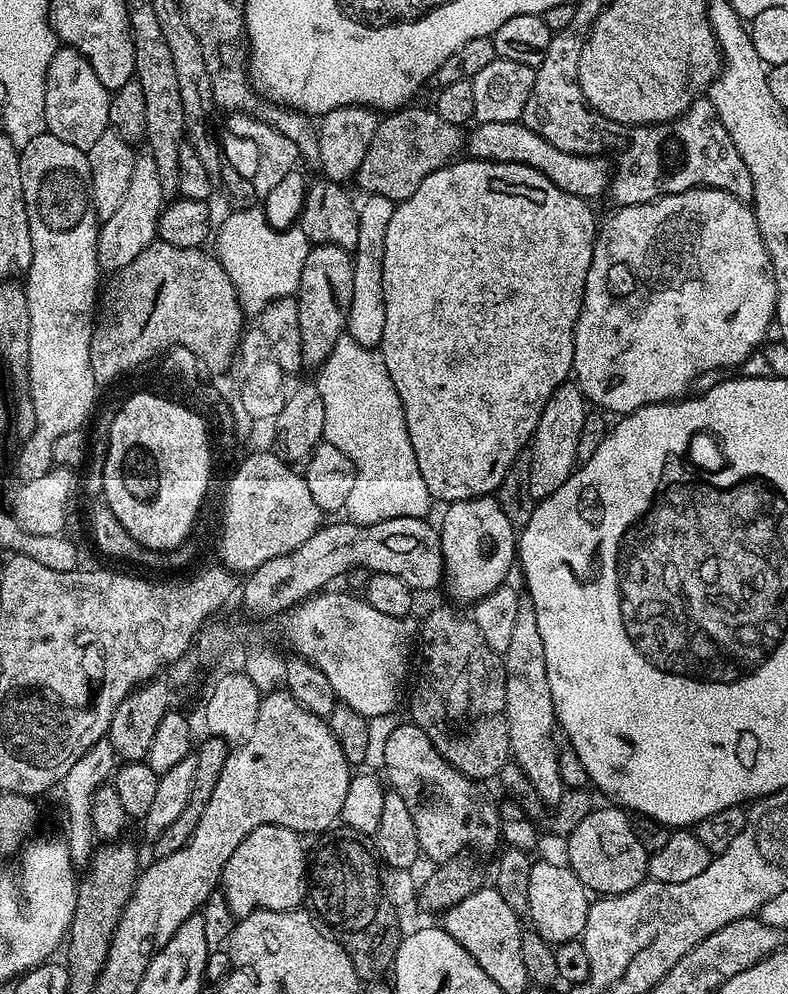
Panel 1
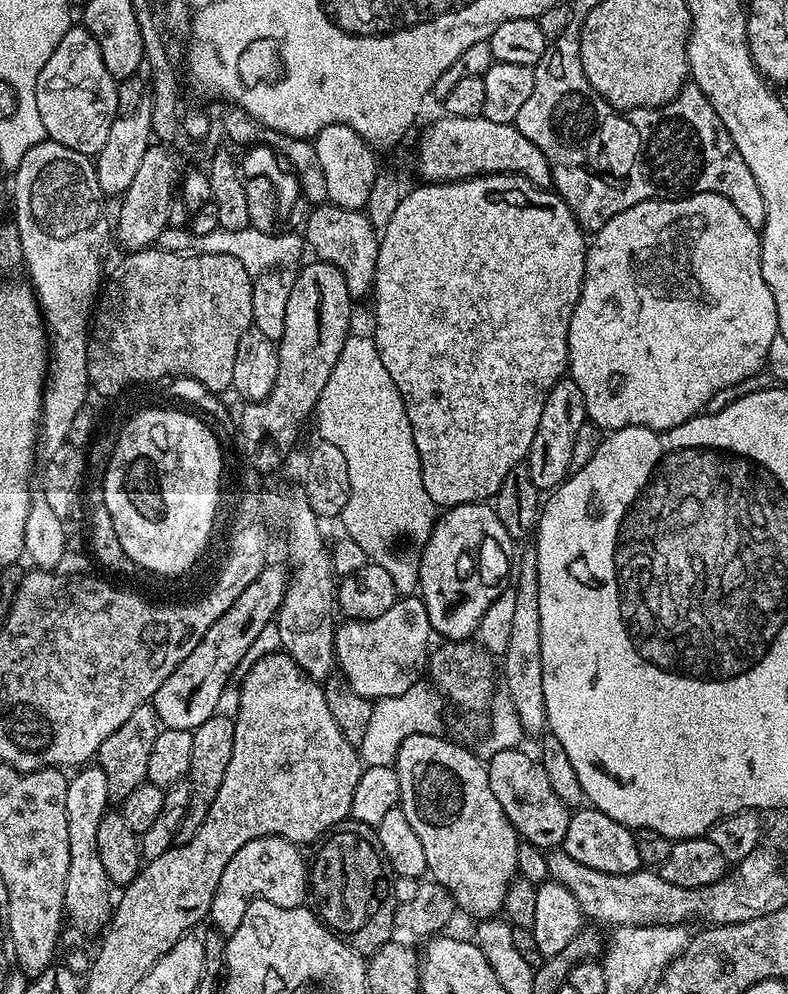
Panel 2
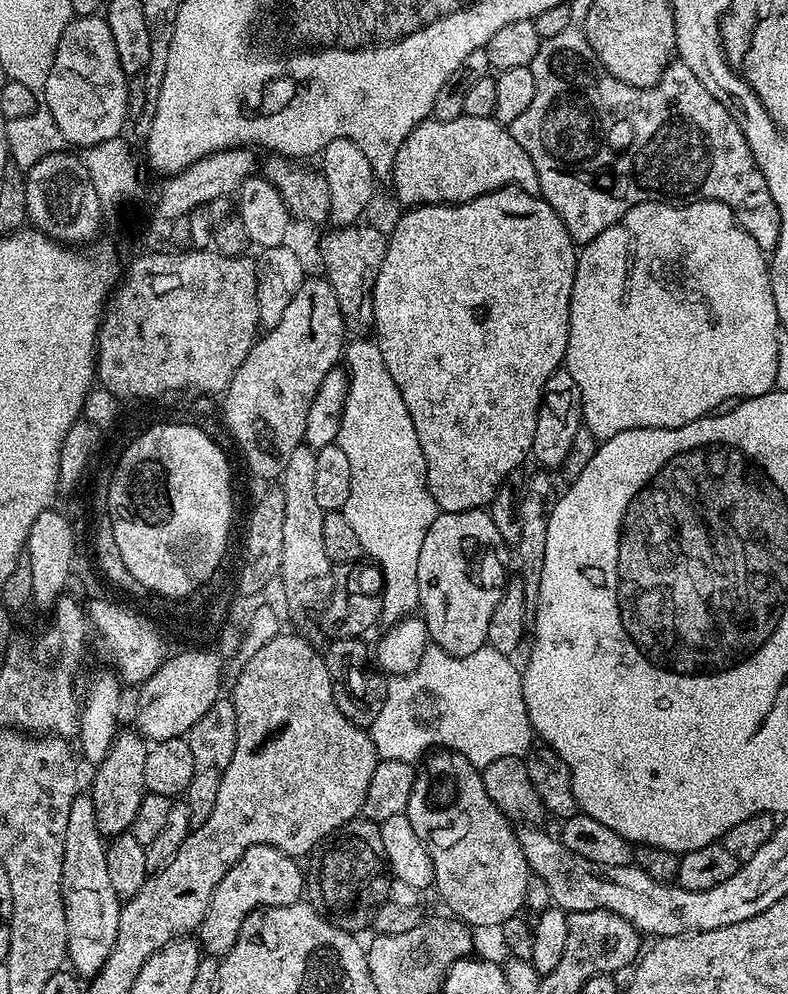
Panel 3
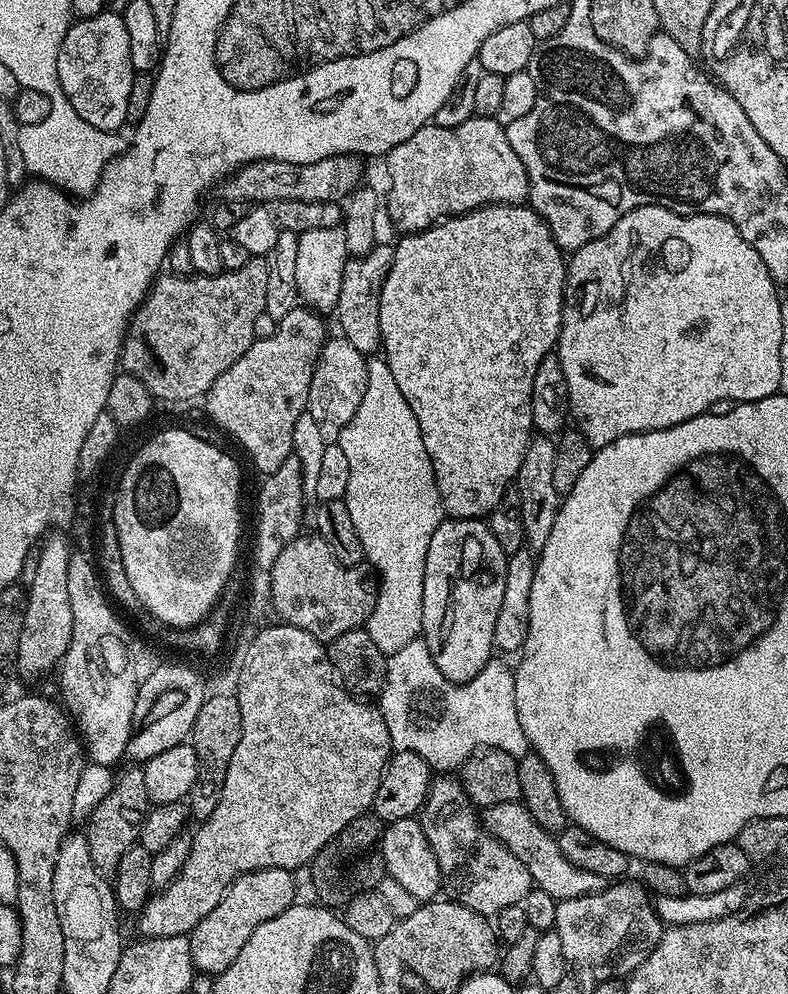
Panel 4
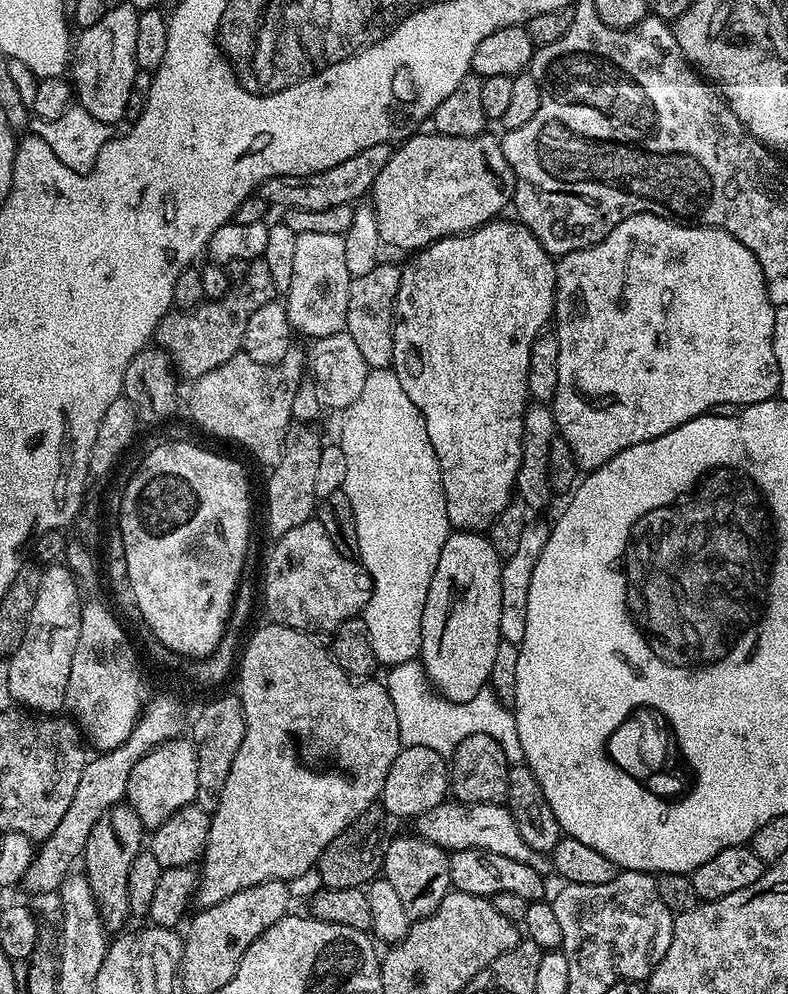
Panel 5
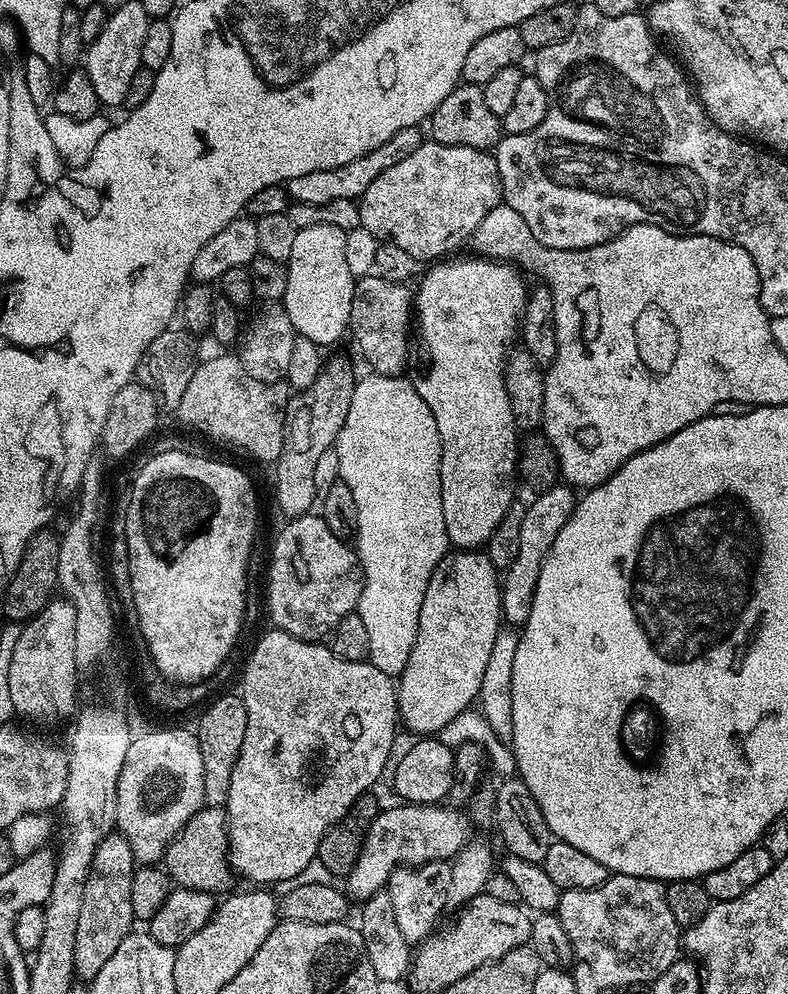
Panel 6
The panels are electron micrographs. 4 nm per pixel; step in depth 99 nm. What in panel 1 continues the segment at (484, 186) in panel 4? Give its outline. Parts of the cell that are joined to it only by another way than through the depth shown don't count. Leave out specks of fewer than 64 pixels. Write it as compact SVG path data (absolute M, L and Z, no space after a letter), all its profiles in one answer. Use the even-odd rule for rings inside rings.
M490 122L489 124L476 124L473 132L466 140L467 155L474 160L493 160L494 162L510 162L511 164L525 164L542 174L558 190L566 190L566 194L574 194L578 198L592 202L595 196L600 196L609 191L613 169L599 154L579 156L564 150L558 150L542 138L542 134L534 134L523 122Z

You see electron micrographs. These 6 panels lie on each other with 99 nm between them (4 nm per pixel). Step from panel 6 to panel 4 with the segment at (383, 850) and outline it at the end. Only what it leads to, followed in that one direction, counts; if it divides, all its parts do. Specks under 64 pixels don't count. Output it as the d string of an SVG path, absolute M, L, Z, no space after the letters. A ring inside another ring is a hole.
M502 802L501 805L490 806L483 809L482 827L494 838L498 838L501 844L530 870L530 878L535 887L546 890L550 898L557 902L566 898L582 898L586 894L601 892L606 886L606 880L598 874L590 874L590 870L582 870L570 862L566 862L566 854L558 846L556 836L553 833L542 830L538 822L524 808L520 802Z

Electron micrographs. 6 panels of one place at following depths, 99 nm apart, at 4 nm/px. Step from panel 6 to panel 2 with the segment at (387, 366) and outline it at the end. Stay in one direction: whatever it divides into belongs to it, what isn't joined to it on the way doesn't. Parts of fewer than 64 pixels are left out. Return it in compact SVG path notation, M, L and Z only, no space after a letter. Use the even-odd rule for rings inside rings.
M329 202L315 205L308 221L304 224L303 239L309 249L313 248L315 259L338 266L342 278L346 278L346 290L353 298L360 298L373 291L376 282L376 263L380 249L380 236L377 228L368 221L363 211L343 209Z

